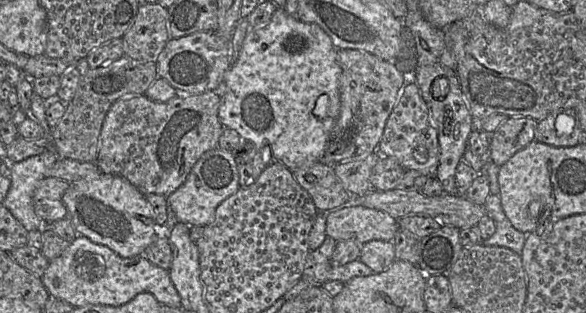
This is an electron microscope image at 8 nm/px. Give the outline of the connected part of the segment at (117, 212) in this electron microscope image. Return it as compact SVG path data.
M102 173L97 178L83 178L70 183L62 197L68 216L77 232L91 241L104 245L123 258L143 255L144 250L155 239L158 229L163 225L155 222L155 213L144 193L129 181L118 175Z

